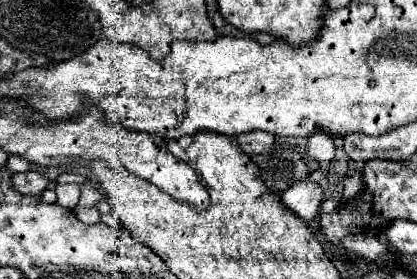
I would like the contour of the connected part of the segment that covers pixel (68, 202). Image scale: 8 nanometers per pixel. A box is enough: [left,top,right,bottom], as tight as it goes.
[56,183,80,209]

